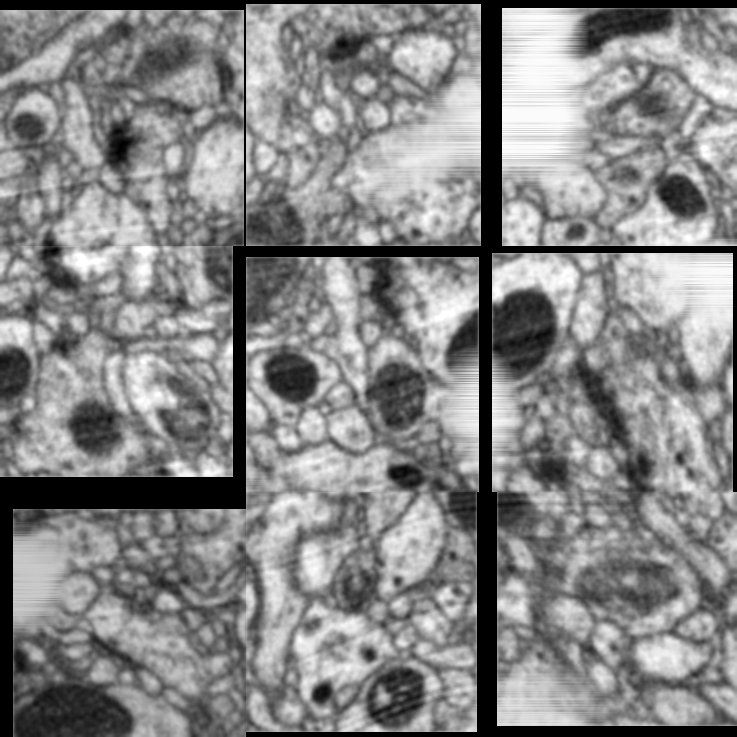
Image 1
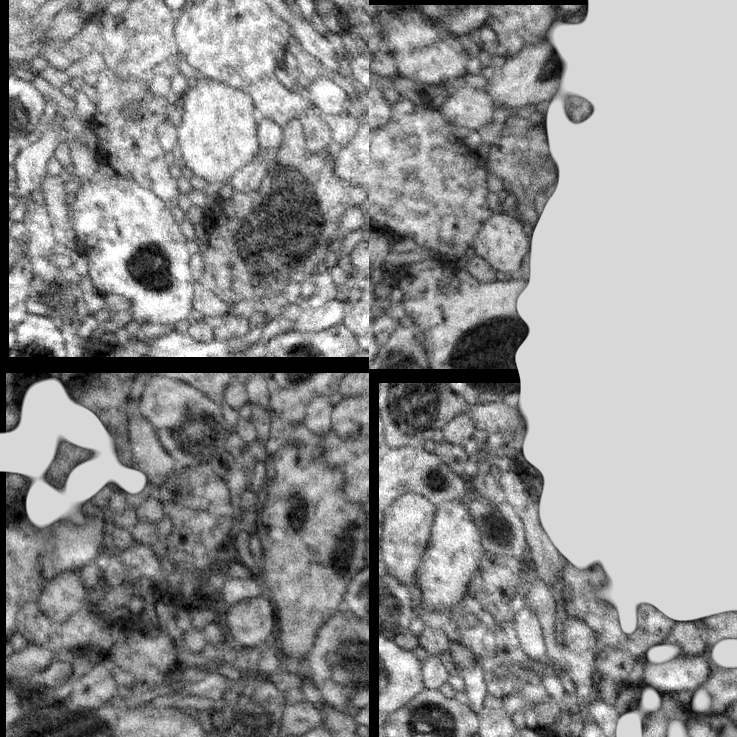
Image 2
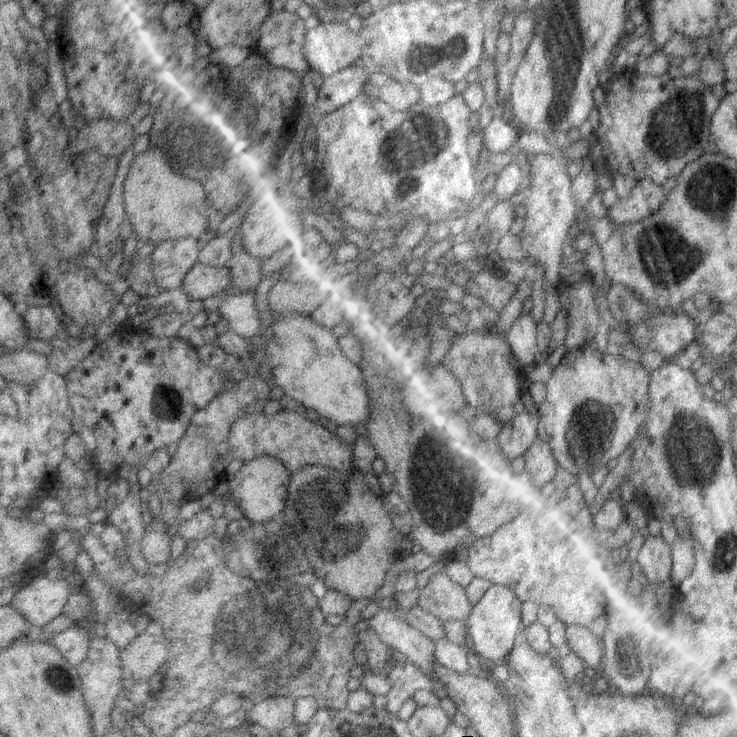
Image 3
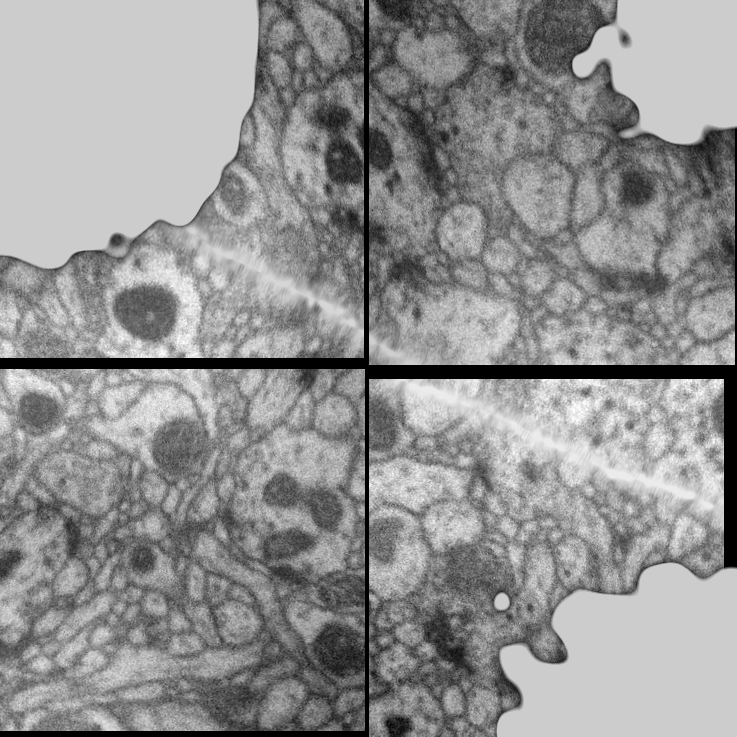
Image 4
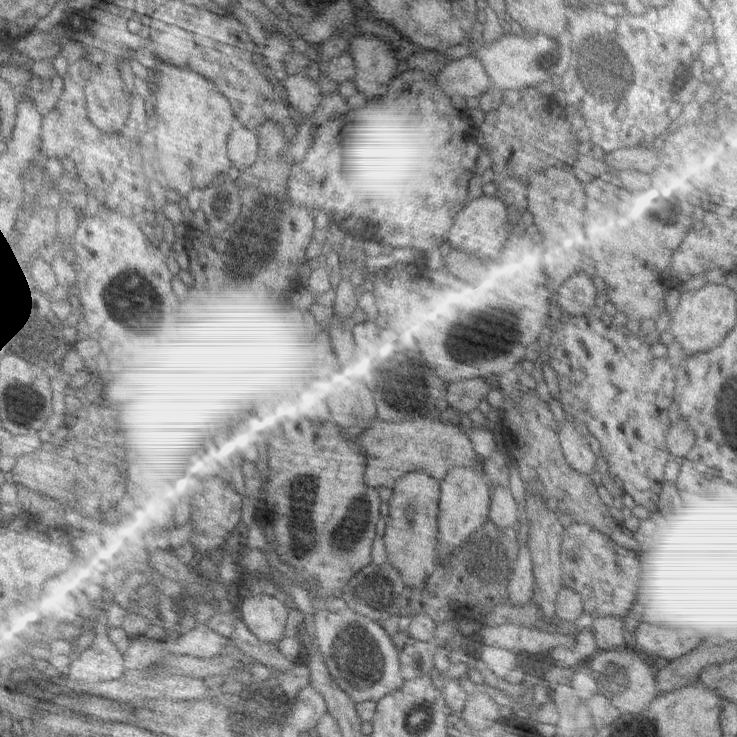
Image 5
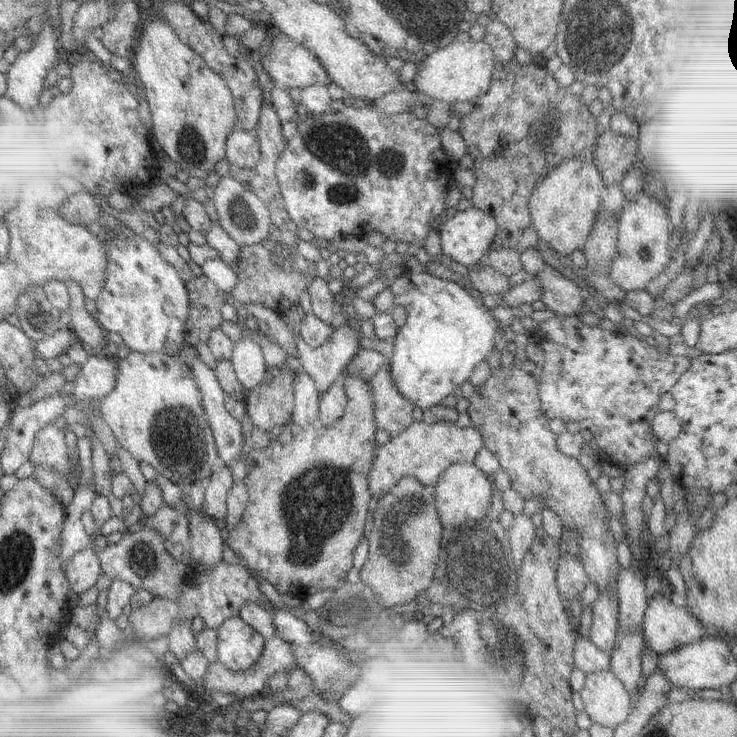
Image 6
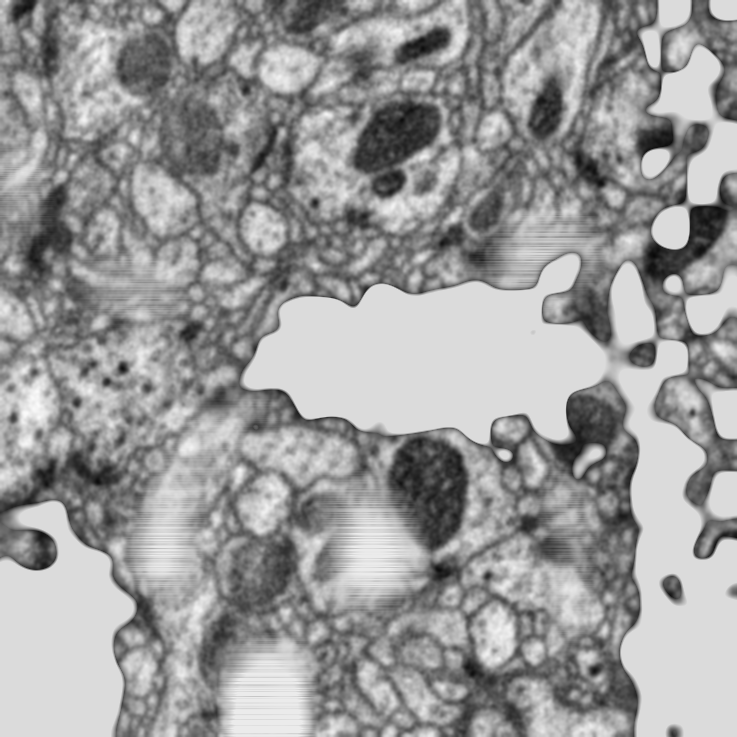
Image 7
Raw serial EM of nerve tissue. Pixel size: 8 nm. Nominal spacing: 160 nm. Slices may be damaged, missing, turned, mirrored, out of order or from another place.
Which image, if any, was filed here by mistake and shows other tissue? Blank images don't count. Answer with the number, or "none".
none

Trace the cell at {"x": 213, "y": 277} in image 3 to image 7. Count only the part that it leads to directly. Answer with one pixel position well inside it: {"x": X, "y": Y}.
{"x": 227, "y": 271}

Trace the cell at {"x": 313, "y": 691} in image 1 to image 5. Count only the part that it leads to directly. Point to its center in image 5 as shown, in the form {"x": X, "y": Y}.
{"x": 364, "y": 661}

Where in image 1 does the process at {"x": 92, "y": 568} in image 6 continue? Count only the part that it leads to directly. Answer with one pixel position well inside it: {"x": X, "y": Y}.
{"x": 76, "y": 591}

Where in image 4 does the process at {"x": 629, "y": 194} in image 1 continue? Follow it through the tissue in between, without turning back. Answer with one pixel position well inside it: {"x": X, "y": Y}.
{"x": 586, "y": 197}

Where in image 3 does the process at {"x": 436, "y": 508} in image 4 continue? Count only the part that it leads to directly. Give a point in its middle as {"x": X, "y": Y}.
{"x": 260, "y": 489}

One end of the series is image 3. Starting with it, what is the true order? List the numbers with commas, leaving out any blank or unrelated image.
3, 7, 6, 4, 5, 2, 1

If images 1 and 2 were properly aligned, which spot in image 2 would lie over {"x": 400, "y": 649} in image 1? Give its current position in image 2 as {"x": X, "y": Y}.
{"x": 443, "y": 682}

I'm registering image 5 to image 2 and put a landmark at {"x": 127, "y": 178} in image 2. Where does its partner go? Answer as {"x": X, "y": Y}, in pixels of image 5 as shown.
{"x": 107, "y": 199}

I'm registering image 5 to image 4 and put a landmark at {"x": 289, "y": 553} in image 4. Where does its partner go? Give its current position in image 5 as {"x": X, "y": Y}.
{"x": 315, "y": 548}

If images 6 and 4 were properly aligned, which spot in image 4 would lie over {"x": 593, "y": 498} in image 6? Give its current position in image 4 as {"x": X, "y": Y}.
{"x": 590, "y": 522}

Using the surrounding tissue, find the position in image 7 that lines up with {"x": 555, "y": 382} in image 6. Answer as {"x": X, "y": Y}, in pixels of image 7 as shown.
{"x": 171, "y": 386}

